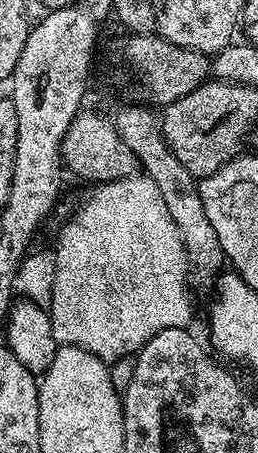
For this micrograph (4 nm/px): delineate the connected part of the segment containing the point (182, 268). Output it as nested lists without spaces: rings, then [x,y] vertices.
[[[137,173],[120,180],[112,180],[95,186],[94,192],[82,203],[82,208],[63,225],[58,231],[58,244],[52,247],[56,257],[56,285],[52,289],[52,297],[48,304],[50,320],[52,321],[52,337],[63,347],[79,347],[96,357],[100,357],[106,364],[114,365],[117,359],[125,355],[133,356],[142,350],[143,345],[152,341],[156,333],[164,329],[189,328],[190,318],[194,311],[190,308],[191,288],[188,286],[188,264],[184,253],[184,241],[180,241],[180,232],[176,229],[176,221],[168,214],[168,205],[164,205],[164,196],[160,189],[156,189],[156,181],[152,181],[145,173]]]

